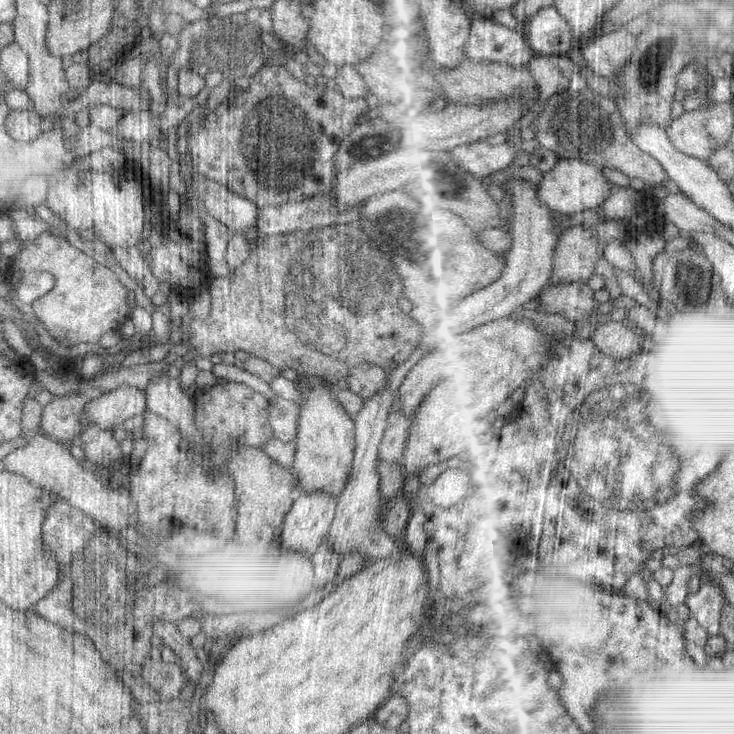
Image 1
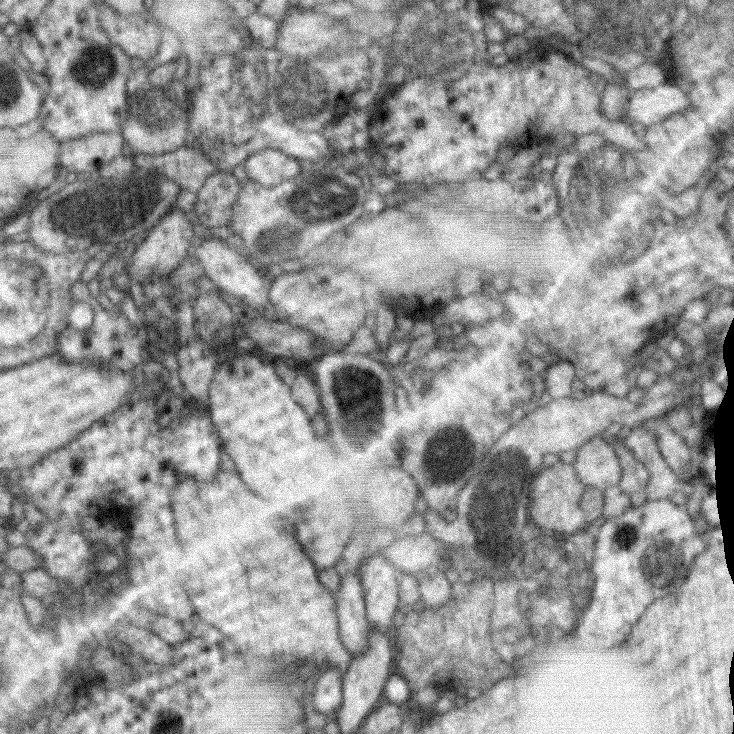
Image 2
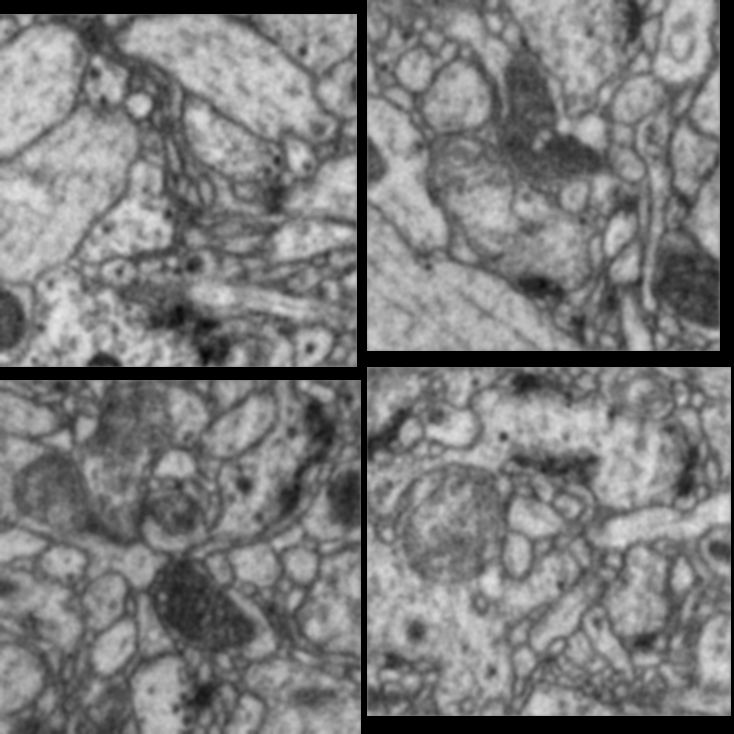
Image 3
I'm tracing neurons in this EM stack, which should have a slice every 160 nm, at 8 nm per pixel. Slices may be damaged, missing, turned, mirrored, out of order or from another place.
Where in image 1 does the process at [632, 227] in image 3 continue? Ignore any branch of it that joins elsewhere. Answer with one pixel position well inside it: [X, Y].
[309, 519]

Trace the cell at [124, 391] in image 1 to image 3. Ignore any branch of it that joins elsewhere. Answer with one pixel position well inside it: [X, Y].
[417, 70]

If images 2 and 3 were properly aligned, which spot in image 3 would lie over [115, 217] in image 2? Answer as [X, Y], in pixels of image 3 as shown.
[208, 631]

